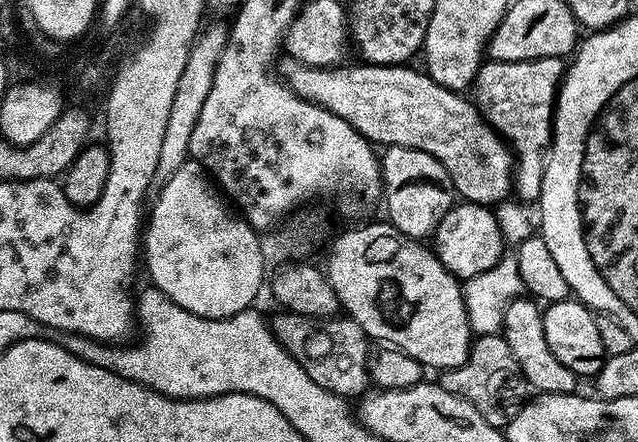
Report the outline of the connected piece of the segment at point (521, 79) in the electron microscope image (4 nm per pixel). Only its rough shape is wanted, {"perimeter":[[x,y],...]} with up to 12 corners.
{"perimeter":[[563,58],[487,60],[478,110],[514,154],[519,202],[542,196]]}

